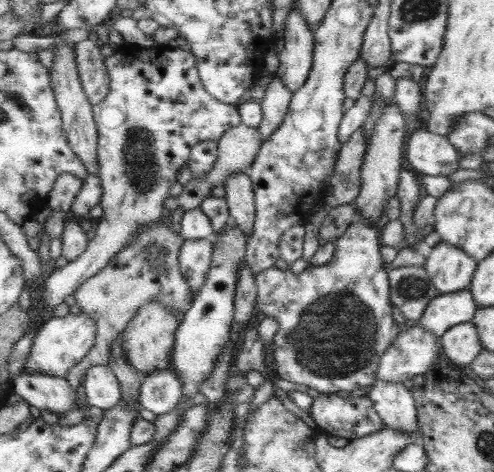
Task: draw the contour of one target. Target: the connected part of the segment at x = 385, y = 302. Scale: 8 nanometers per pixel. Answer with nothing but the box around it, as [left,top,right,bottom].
[254,212,400,395]

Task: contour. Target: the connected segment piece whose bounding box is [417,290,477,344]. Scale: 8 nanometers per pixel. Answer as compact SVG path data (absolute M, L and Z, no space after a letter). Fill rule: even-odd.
M470 290L439 294L430 300L417 326L429 331L440 344L443 335L452 326L472 321L476 310Z

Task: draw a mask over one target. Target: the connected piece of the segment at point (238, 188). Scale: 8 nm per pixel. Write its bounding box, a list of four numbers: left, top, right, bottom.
[224,171,255,242]

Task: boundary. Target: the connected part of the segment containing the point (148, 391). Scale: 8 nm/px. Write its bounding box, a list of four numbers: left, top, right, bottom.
[141,370,183,415]

